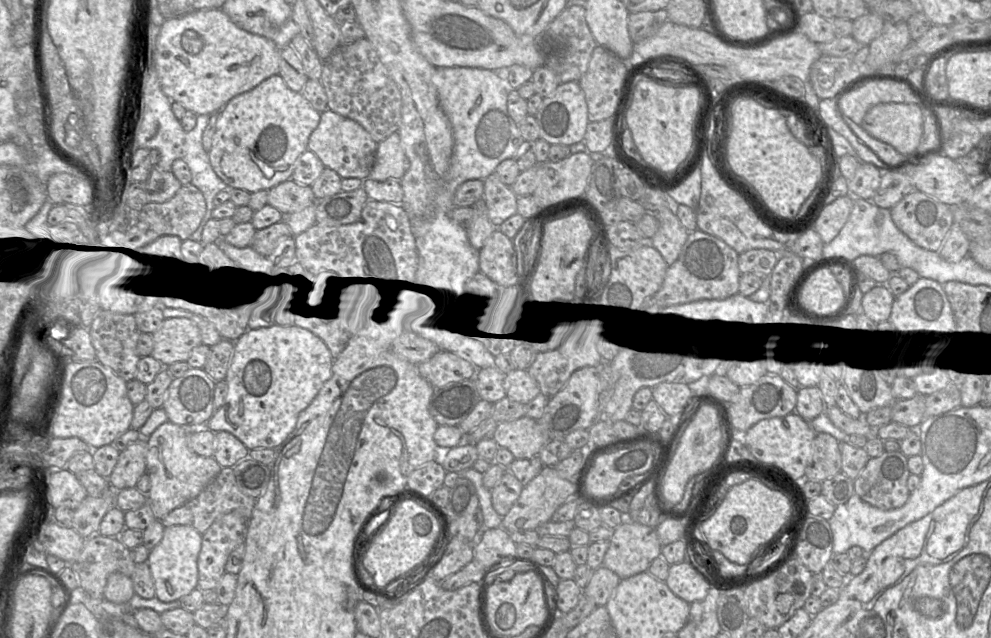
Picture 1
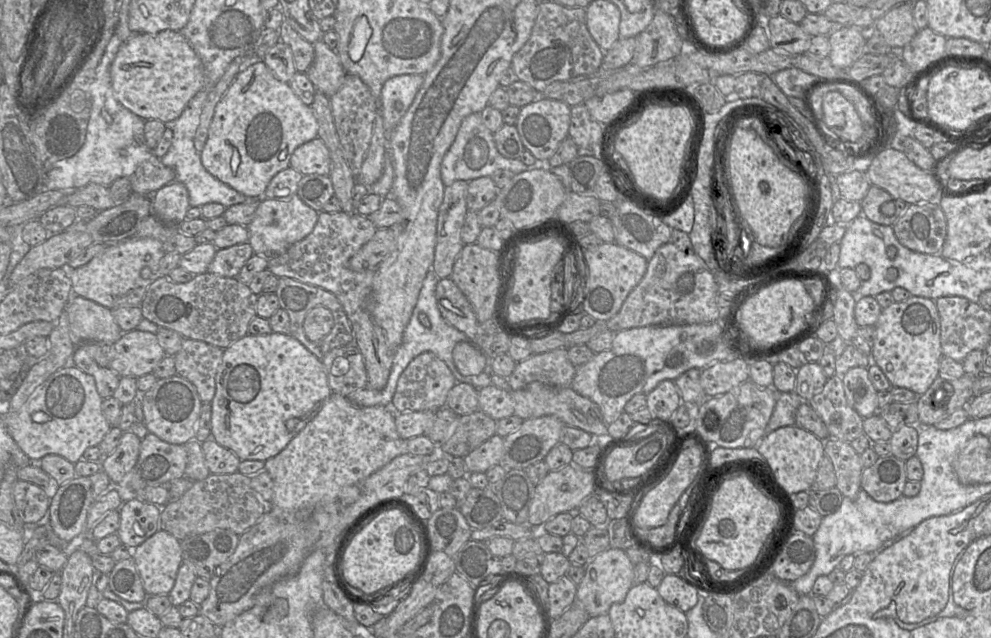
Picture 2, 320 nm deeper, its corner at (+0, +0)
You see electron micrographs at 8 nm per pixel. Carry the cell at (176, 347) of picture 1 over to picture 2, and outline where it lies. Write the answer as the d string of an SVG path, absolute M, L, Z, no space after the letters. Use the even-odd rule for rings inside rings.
M137 329L123 332L113 346L114 357L109 368L121 377L138 378L152 373L166 355L156 334Z

